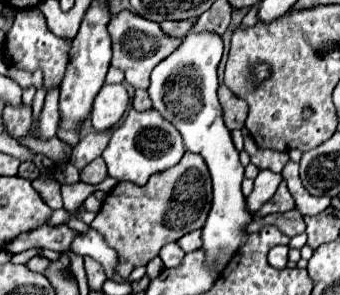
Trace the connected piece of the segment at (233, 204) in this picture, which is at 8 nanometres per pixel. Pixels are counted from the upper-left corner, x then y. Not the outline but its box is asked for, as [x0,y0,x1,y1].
[147,31,253,269]

